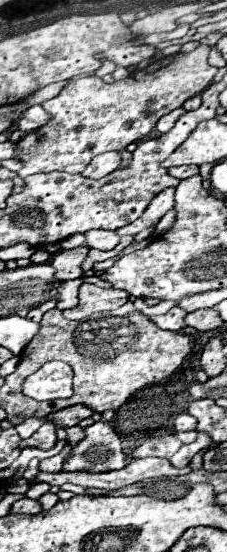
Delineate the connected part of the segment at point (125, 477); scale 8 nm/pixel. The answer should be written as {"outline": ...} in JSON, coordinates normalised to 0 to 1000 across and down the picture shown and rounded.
{"outline":[[[626,830],[626,833],[581,833],[555,841],[537,851],[502,855],[458,855],[458,859],[396,859],[396,855],[256,855],[256,859],[211,859],[211,855],[167,855],[132,877],[203,873],[220,880],[273,880],[282,873],[317,873],[370,884],[537,884],[590,873],[661,870],[661,866],[767,866],[793,859],[837,855],[828,848],[784,851],[767,848],[731,830]]]}

